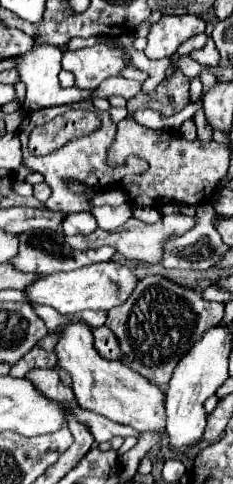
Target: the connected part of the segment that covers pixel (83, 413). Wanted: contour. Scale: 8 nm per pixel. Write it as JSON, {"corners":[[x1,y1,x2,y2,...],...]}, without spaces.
{"corners":[[76,402,74,404,64,404,66,410,70,414,76,416,78,422,86,424,92,438,100,444,100,442,110,442,112,436,138,436,138,432,130,426,124,426,124,424,116,424,116,422,110,422,108,418,100,416,100,414,94,414,86,408,80,408]]}

